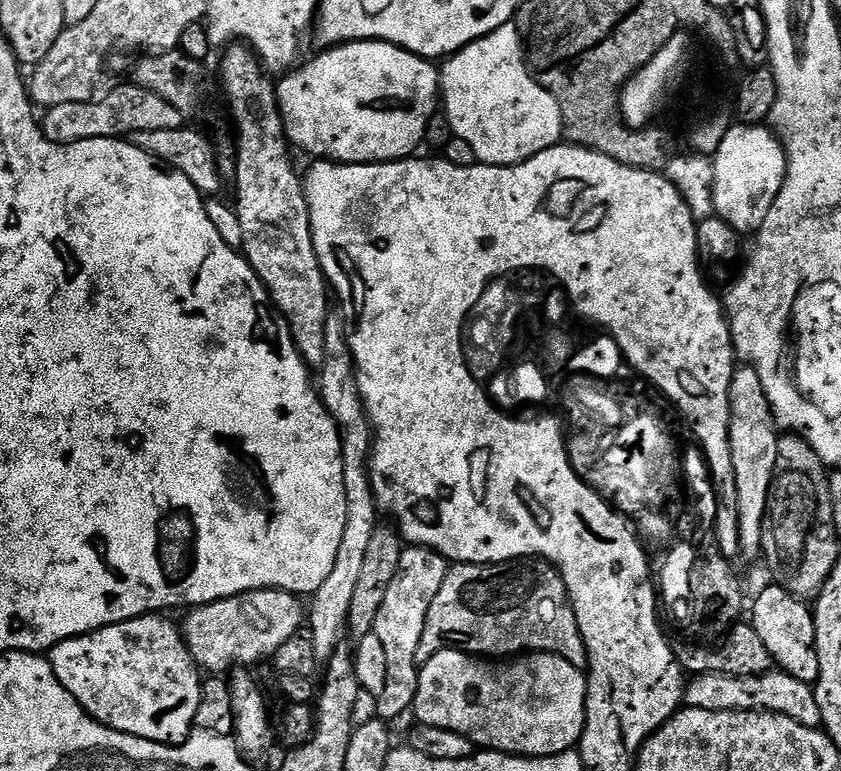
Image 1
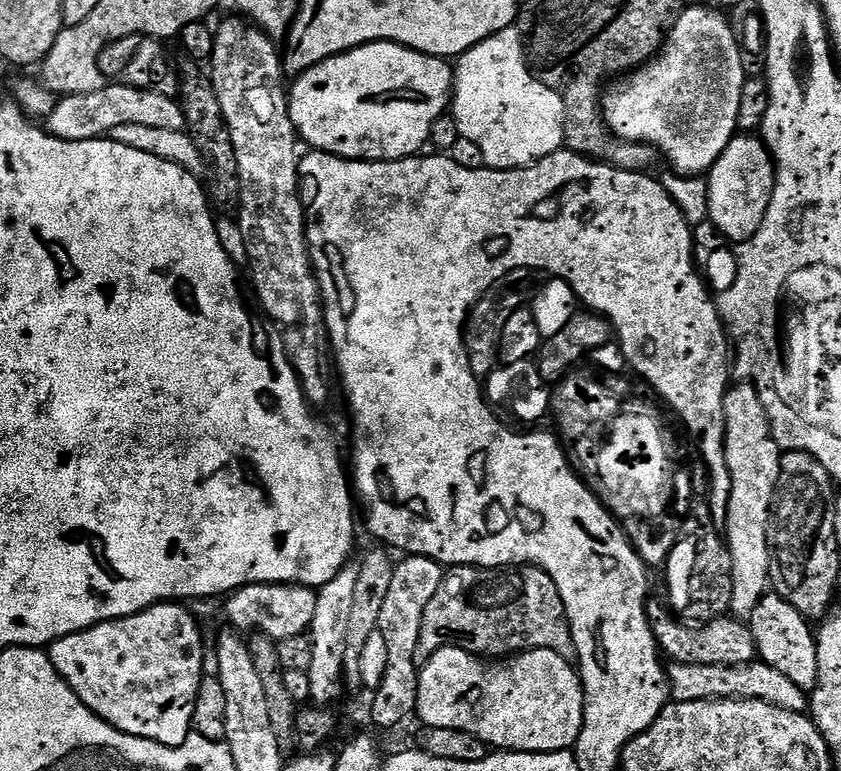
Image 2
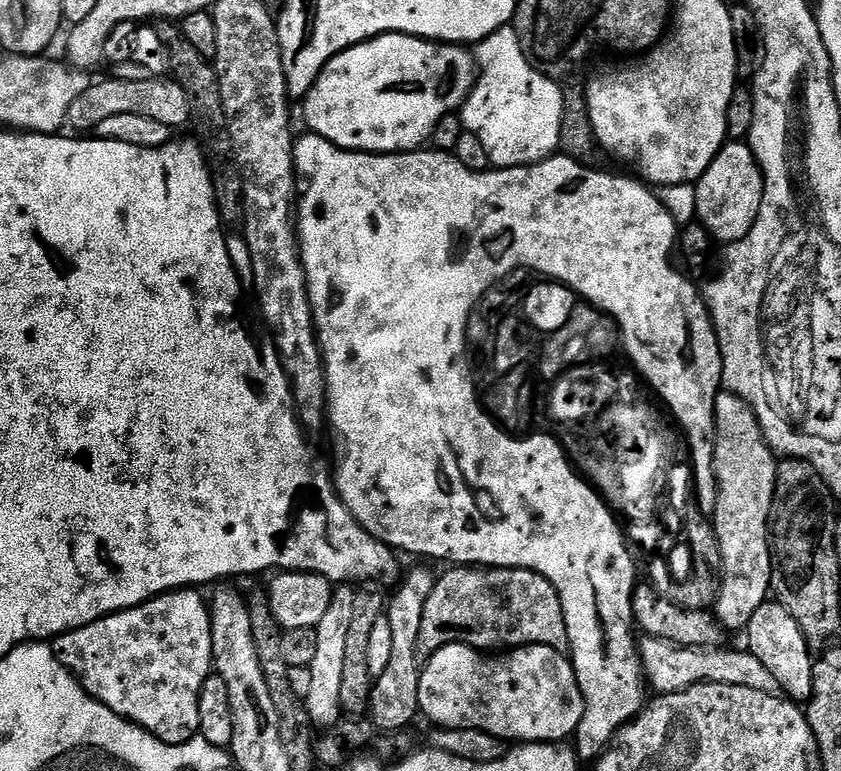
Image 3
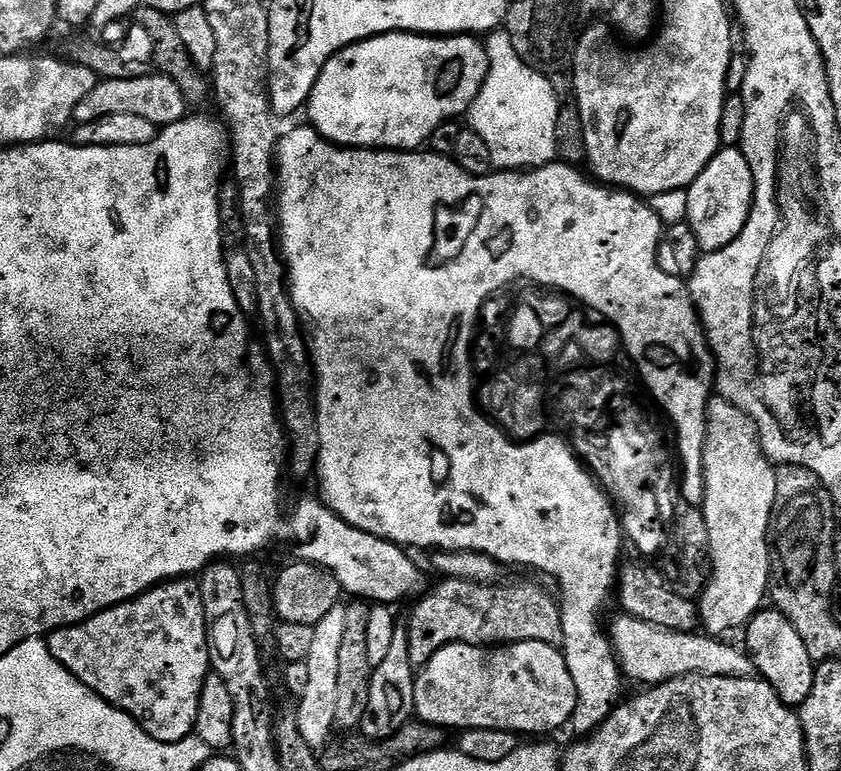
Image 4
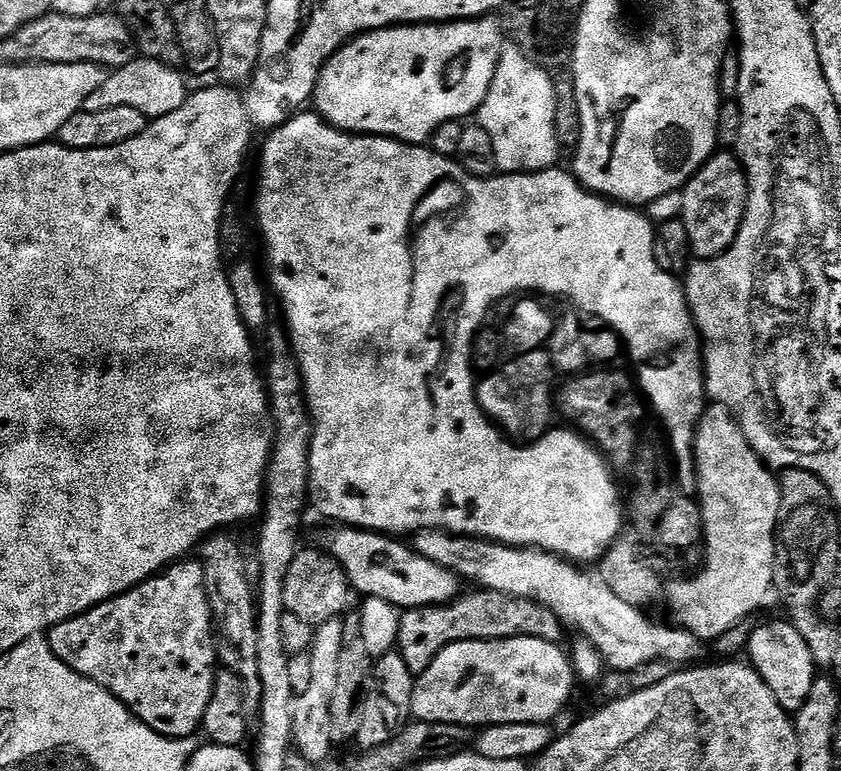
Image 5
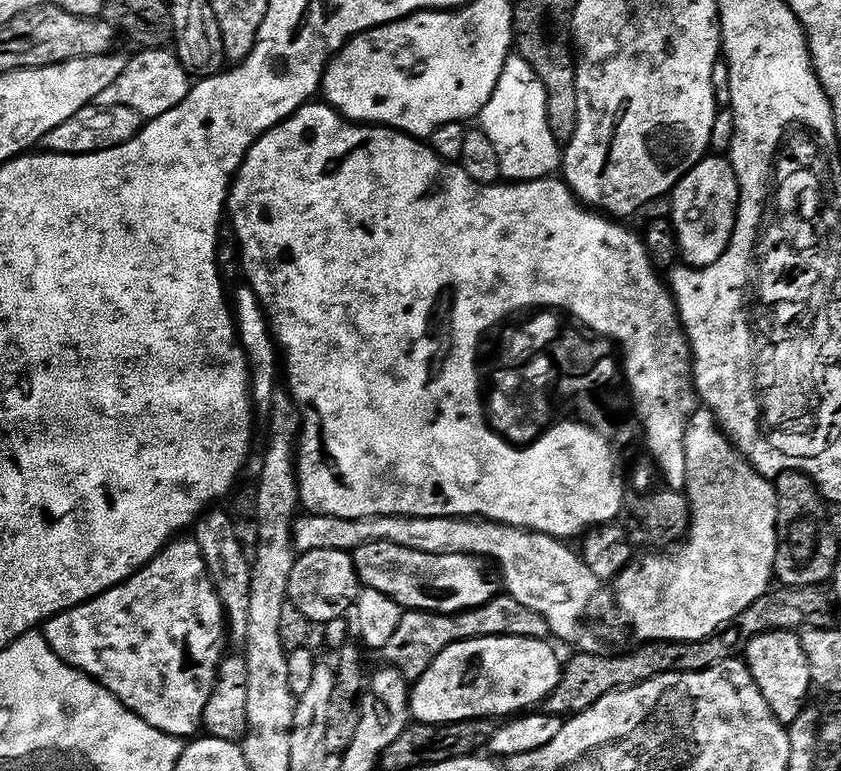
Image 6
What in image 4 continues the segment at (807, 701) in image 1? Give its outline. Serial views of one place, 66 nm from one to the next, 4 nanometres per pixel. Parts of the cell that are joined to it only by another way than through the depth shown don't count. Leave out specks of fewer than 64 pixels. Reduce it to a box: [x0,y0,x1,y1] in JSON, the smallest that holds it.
[610,614,752,686]

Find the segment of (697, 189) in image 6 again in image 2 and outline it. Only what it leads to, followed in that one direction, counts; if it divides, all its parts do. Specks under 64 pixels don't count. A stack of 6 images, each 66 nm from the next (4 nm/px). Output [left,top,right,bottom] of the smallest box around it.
[707,134,776,242]

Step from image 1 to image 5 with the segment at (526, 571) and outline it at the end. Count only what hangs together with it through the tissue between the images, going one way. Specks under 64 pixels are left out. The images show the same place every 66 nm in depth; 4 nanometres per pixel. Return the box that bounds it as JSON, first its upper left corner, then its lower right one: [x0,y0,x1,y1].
[400,590,566,678]

